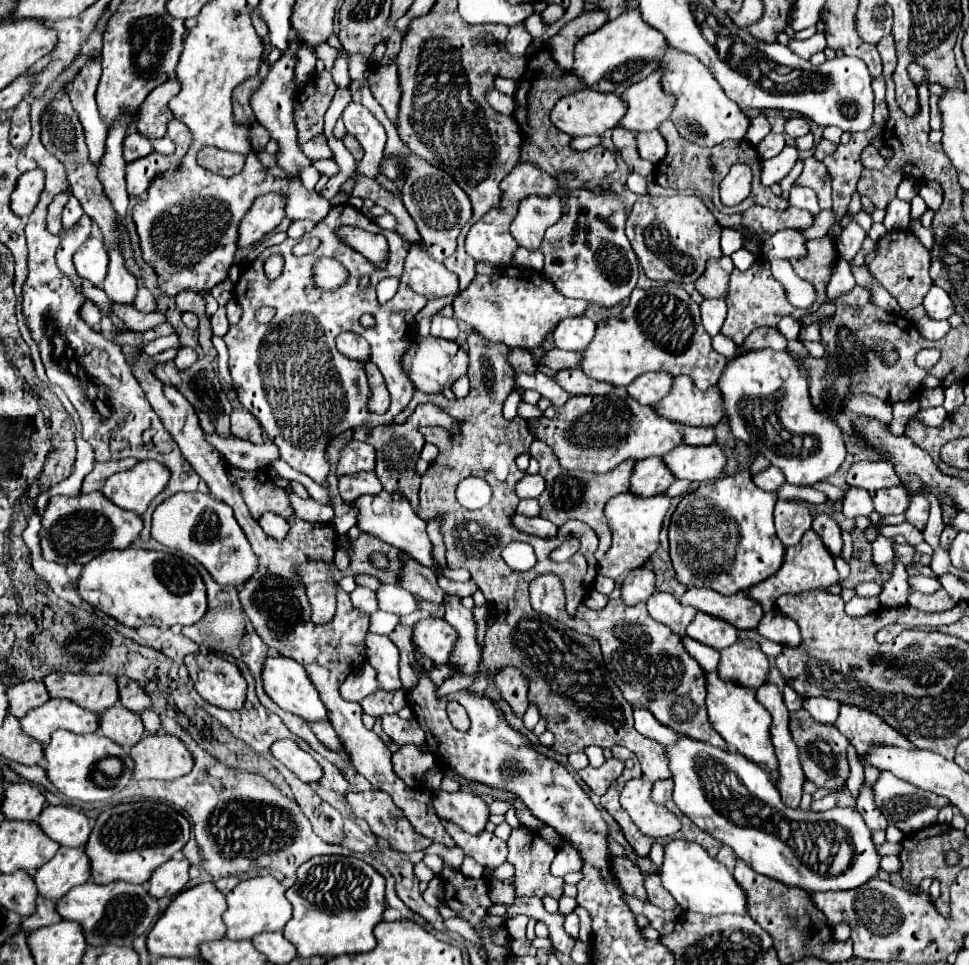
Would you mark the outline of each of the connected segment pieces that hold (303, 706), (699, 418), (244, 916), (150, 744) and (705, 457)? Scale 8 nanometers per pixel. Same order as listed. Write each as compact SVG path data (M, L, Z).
M268 657L264 671L262 671L262 679L264 679L264 691L268 693L268 697L284 711L298 715L308 723L328 721L328 709L324 707L314 683L308 679L308 675L300 663L288 659L288 657Z
M688 375L674 379L672 391L656 405L656 411L670 421L694 427L716 425L724 419L720 389L710 387L700 391L698 387L692 387L692 379L688 379Z
M272 875L254 877L248 881L240 881L228 895L228 909L224 911L222 919L228 927L226 937L230 939L252 939L264 931L282 931L284 925L292 917L292 903L286 899L286 887Z
M168 733L146 735L140 743L136 743L130 749L130 755L136 763L136 769L134 769L136 779L178 779L182 775L188 775L188 771L192 771L192 763L194 763L188 747L184 747L184 741L176 739L176 735L168 735Z
M682 443L662 459L676 479L688 479L696 483L718 479L728 461L724 449L718 443L704 447L688 447Z

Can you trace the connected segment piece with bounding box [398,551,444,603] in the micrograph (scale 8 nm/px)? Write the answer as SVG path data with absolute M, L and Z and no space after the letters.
M400 551L400 559L404 559L404 575L400 575L398 585L420 599L442 603L444 591L440 591L436 575L428 567L416 563L416 559L404 555L404 551Z

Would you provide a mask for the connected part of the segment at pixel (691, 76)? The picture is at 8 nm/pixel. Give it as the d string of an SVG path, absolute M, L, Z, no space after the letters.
M668 47L660 69L664 71L662 75L664 89L678 97L676 109L672 111L670 119L676 123L680 137L702 147L712 147L726 139L732 139L732 141L744 139L750 117L744 111L740 111L740 107L732 103L732 99L724 95L720 83L716 83L708 67L704 67L696 57L684 55L682 51Z

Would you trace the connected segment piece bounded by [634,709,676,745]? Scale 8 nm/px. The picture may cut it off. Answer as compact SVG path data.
M634 709L634 719L636 719L636 729L644 737L650 737L650 739L664 743L664 745L670 745L676 741L674 731L668 731L664 725L660 725L646 709Z

